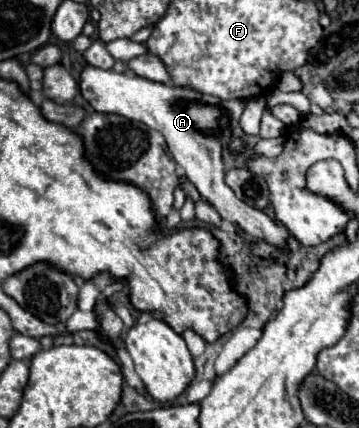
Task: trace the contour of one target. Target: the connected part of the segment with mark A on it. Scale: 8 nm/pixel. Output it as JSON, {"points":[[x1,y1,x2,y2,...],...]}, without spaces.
{"points":[[86,64,80,72,80,92,88,100,88,104,100,114,118,114,162,132,166,138,166,146,176,164,184,170,184,176,194,182,196,190,210,206,216,208,222,220,238,224,238,228,252,238,266,240,276,248,286,248,286,228,276,220,268,218,262,210,256,210,238,200,224,182,222,150,224,144,230,142,230,138,234,136,242,110,246,108,242,100,220,100,190,88,176,88,162,82,146,80,136,74,118,74,114,70,102,70,90,64]]}

